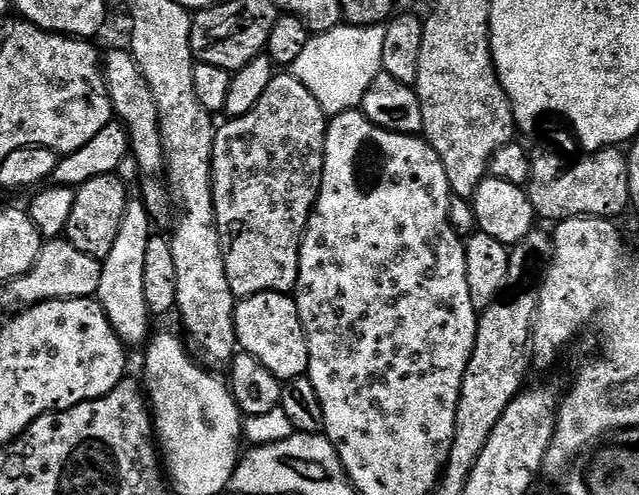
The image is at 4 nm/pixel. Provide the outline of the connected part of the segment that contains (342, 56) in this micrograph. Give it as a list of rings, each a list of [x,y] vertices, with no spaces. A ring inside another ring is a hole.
[[[340,24],[324,34],[317,34],[311,37],[309,44],[305,44],[305,52],[297,56],[295,63],[289,67],[290,73],[295,75],[313,96],[321,104],[323,111],[328,116],[343,114],[347,110],[360,109],[365,100],[365,92],[369,92],[369,84],[381,73],[383,69],[383,49],[385,48],[386,25],[381,26],[349,26]]]

